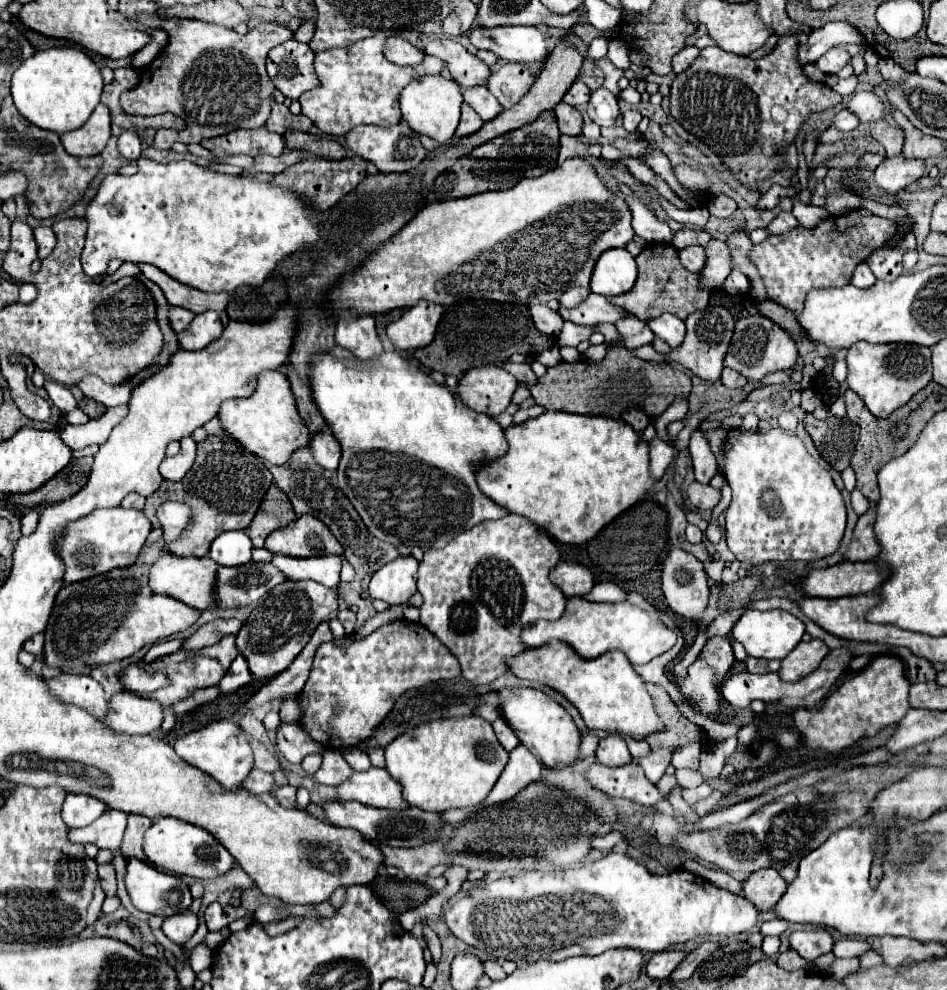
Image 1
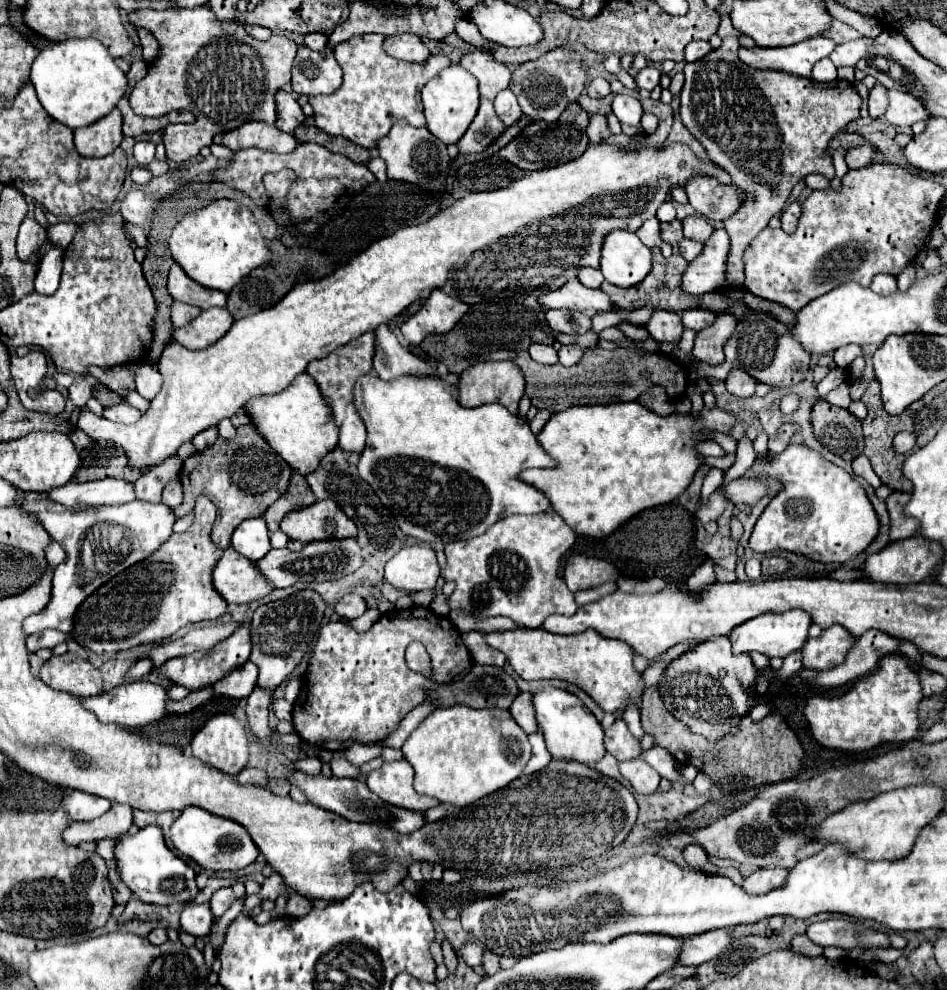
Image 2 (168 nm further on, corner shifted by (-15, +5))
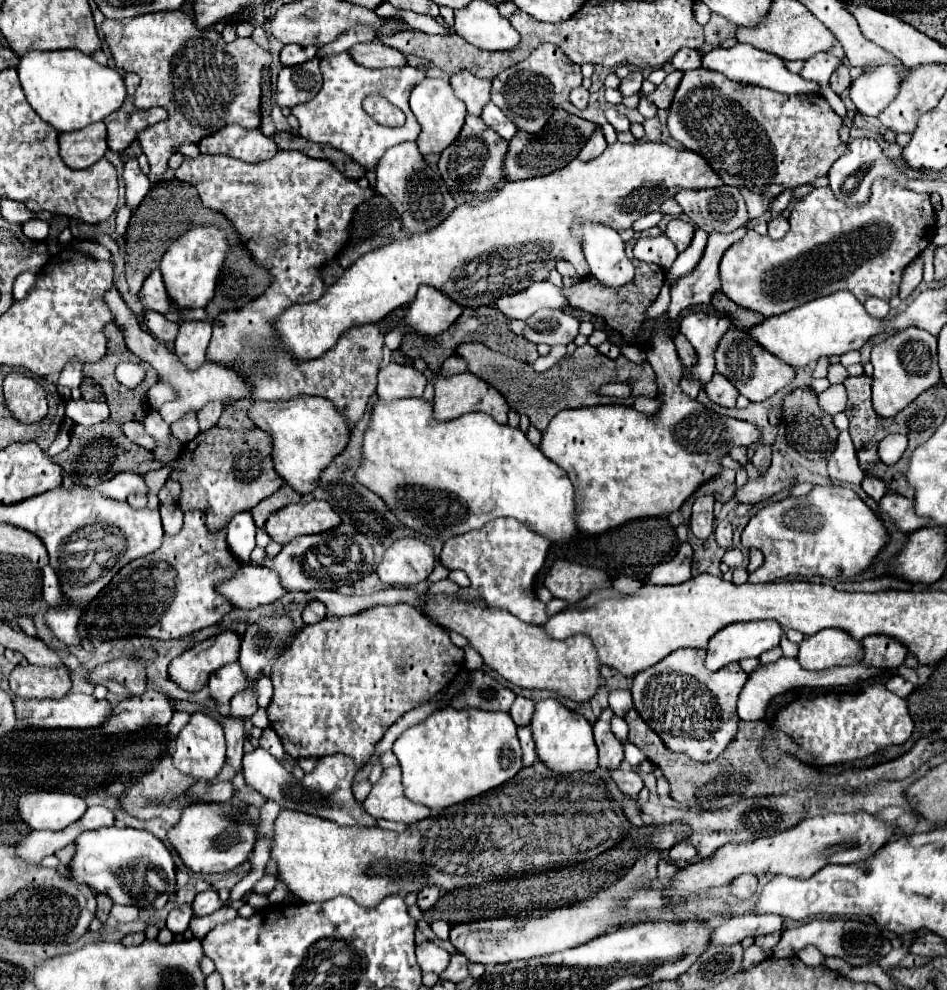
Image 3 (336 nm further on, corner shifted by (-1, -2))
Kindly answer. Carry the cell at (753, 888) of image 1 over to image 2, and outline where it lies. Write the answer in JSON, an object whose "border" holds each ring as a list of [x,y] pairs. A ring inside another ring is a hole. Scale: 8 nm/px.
{"border":[[[760,868],[744,880],[742,888],[750,894],[766,894],[776,886],[782,886],[786,876],[788,876],[788,870],[784,868]]]}

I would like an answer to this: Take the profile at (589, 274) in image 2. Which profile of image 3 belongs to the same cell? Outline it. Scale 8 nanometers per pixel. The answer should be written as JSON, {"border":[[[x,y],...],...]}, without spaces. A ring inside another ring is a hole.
{"border":[[[558,261],[558,263],[556,263],[556,269],[558,269],[558,273],[560,273],[562,277],[570,277],[570,279],[574,279],[574,283],[582,281],[582,277],[576,273],[576,269],[574,269],[568,261]]]}

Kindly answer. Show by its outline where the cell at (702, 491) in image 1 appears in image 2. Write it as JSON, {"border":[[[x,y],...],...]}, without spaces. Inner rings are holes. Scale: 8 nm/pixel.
{"border":[[[738,478],[722,486],[724,496],[732,504],[756,504],[766,496],[766,484],[760,478]]]}

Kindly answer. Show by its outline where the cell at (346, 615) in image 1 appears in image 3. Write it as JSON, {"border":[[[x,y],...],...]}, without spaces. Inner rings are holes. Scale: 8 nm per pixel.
{"border":[[[312,601],[306,605],[304,613],[302,613],[302,619],[304,623],[318,623],[326,617],[326,605],[320,603],[320,601]]]}

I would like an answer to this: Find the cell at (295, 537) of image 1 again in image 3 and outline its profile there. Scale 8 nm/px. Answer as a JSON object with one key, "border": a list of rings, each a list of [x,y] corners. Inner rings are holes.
{"border":[[[326,501],[294,503],[278,513],[272,513],[266,521],[266,531],[272,541],[286,545],[298,535],[316,535],[340,525],[340,517]]]}

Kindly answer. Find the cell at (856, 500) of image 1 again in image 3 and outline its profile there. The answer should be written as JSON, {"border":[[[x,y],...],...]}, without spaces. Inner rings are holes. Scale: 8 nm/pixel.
{"border":[[[864,475],[864,483],[862,483],[862,489],[868,493],[868,497],[872,497],[874,501],[880,501],[886,493],[886,485],[880,481],[880,479],[874,479],[874,477],[866,477]]]}

